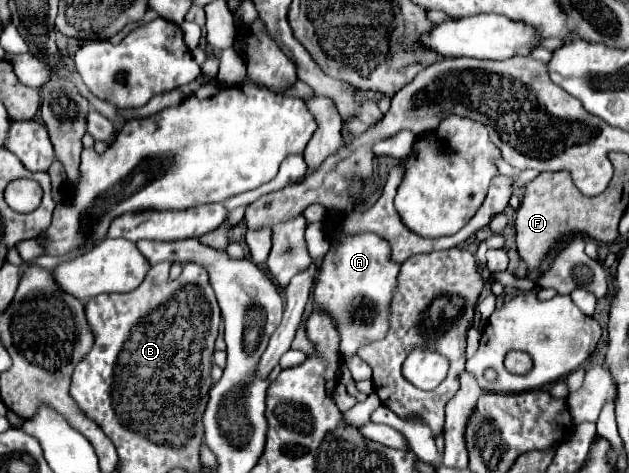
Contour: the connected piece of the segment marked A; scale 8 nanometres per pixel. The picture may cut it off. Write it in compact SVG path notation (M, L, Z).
M373 233L343 237L335 249L325 255L315 285L315 307L329 311L341 335L341 355L355 355L359 347L387 333L387 307L397 283L399 265L389 263L389 243Z

